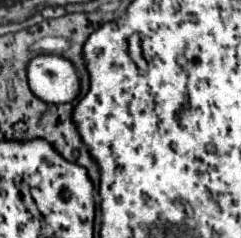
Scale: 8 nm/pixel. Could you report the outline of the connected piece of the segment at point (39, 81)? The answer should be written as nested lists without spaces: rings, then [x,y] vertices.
[[[38,55],[28,65],[28,84],[36,97],[46,103],[72,102],[80,91],[74,65],[58,55]]]

